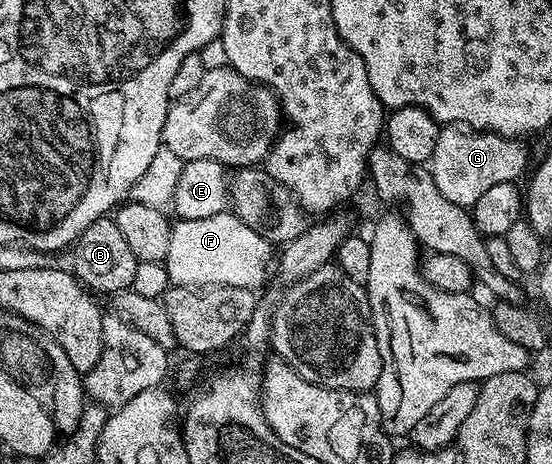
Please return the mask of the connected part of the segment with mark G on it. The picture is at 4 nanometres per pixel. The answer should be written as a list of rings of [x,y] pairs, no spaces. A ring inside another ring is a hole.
[[[444,126],[437,134],[437,145],[430,159],[430,171],[434,186],[442,190],[458,206],[471,209],[472,205],[498,182],[516,182],[528,164],[528,152],[516,138],[497,136],[487,130],[461,130],[456,126]]]

